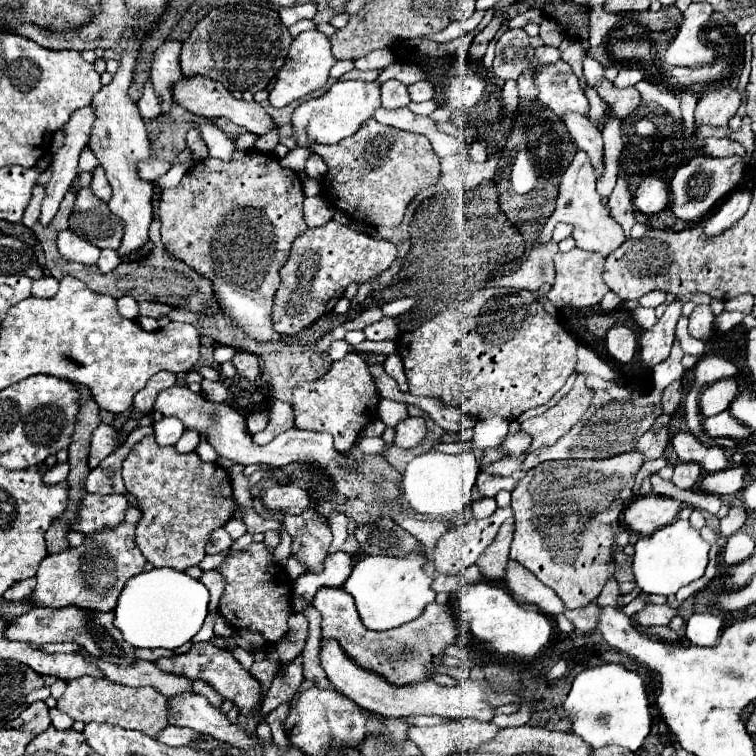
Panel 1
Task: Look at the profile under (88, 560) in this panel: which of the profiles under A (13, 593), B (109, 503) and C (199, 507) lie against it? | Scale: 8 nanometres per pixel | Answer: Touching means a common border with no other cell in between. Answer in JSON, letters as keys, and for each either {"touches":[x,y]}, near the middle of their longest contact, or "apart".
{"A":{"touches":[35,587]},"B":{"touches":[113,527]},"C":{"touches":[135,536]}}

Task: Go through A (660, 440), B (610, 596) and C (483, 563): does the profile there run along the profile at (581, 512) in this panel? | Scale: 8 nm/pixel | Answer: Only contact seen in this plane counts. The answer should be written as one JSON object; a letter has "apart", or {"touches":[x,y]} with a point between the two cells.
{"A":{"touches":[640,453]},"B":{"touches":[602,588]},"C":{"touches":[512,537]}}

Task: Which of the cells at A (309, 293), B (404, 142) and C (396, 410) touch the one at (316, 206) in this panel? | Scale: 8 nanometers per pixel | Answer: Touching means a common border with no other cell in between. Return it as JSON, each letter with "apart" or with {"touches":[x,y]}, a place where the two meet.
{"A":{"touches":[320,225]},"B":{"touches":[327,200]},"C":"apart"}

